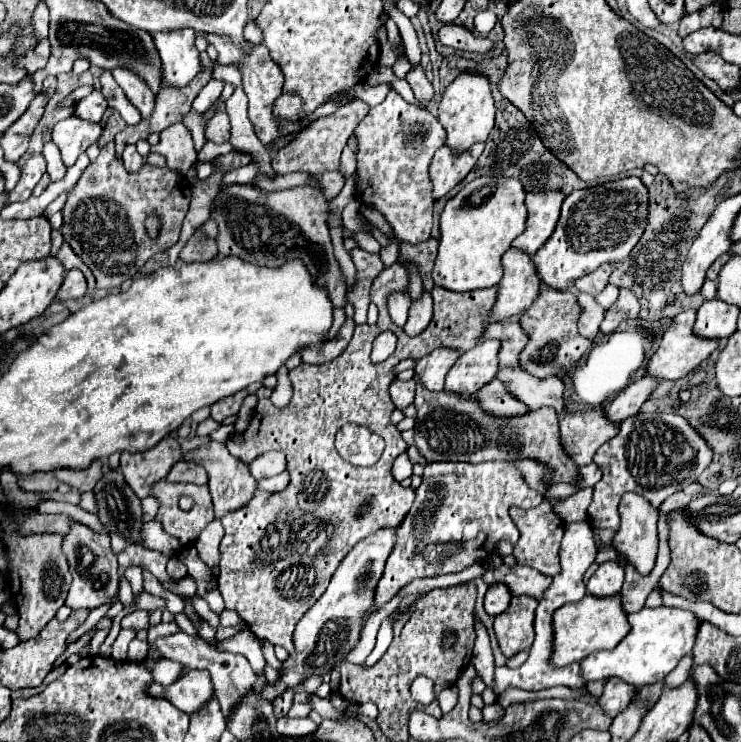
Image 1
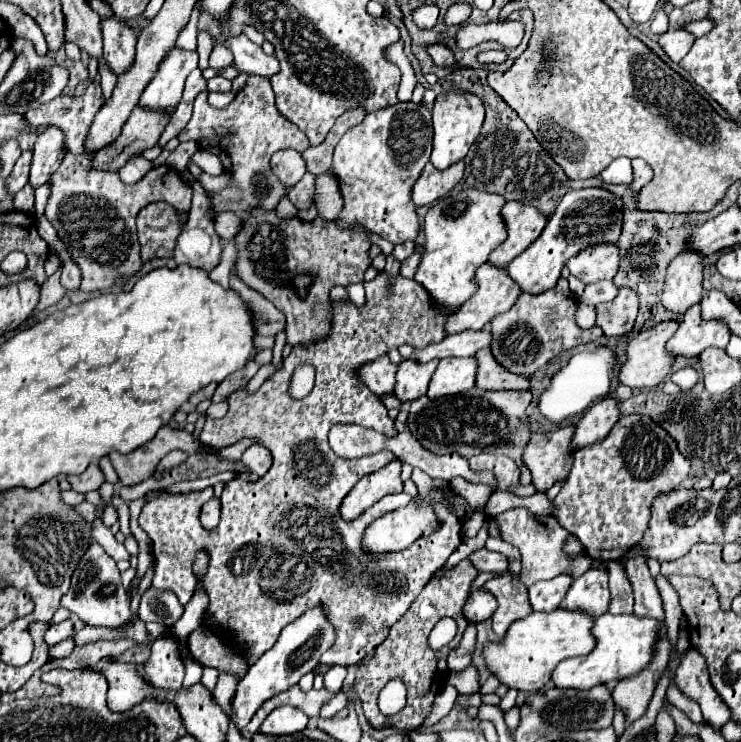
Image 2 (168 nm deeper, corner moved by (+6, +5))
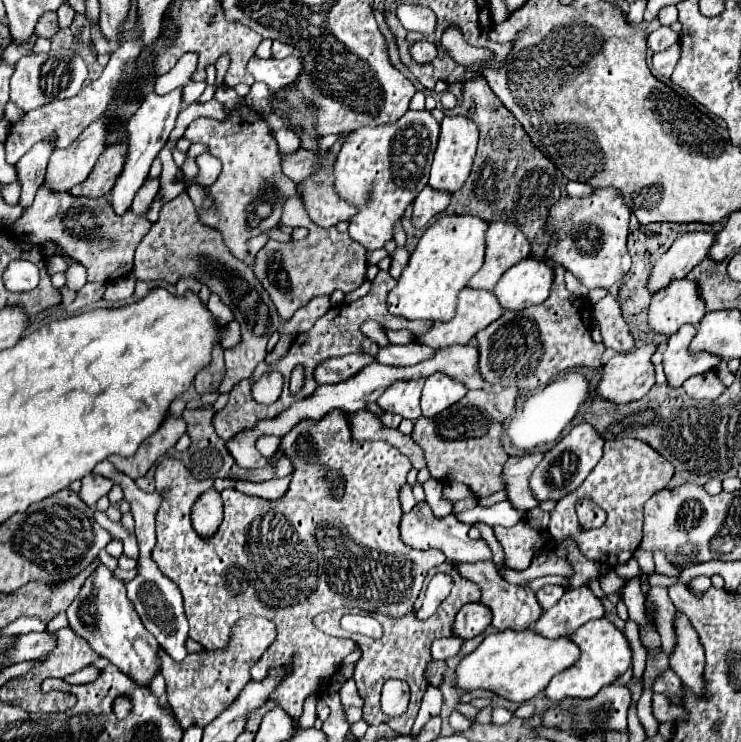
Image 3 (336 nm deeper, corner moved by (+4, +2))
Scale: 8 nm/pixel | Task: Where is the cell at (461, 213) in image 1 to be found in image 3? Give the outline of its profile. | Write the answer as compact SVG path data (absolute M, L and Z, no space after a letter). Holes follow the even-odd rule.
M444 215L422 235L398 285L388 295L388 309L406 319L450 321L458 305L458 293L478 273L486 255L486 231L490 223L478 215Z

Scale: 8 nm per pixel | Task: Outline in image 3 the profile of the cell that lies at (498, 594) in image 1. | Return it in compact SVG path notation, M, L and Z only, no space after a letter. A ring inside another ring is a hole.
M466 603L454 621L454 635L462 639L472 639L486 631L492 621L492 611L484 603Z

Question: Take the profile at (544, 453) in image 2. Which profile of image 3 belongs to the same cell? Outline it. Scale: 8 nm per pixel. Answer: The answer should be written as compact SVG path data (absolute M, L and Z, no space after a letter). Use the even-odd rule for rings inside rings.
M528 453L522 457L510 457L504 467L504 477L508 483L508 501L520 511L530 511L538 507L538 499L530 489L530 477L542 459L544 453Z

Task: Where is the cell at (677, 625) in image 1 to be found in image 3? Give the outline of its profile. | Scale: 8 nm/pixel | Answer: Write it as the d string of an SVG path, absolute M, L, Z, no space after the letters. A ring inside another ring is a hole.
M602 617L598 621L588 621L586 625L582 625L582 629L574 631L570 635L570 639L580 647L582 655L580 655L578 663L574 663L572 667L568 667L562 673L552 677L550 685L546 687L546 695L554 701L560 701L564 697L582 697L582 699L594 697L600 691L600 687L614 683L618 677L622 677L632 667L630 641L606 617Z

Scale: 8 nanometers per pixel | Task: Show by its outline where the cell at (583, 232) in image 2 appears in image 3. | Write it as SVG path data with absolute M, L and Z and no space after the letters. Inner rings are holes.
M526 257L502 275L494 293L504 309L518 311L544 303L550 295L552 281L554 273L546 259Z

